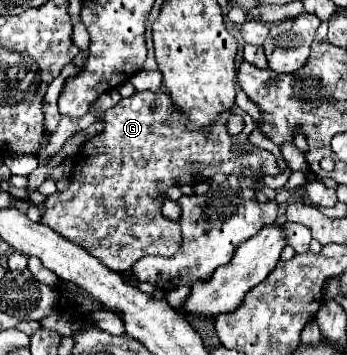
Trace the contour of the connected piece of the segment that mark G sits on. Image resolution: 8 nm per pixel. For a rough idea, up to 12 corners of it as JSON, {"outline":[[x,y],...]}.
{"outline":[[166,93],[106,111],[42,223],[112,271],[172,257],[170,187],[278,175],[234,155],[256,127],[192,133]]}

